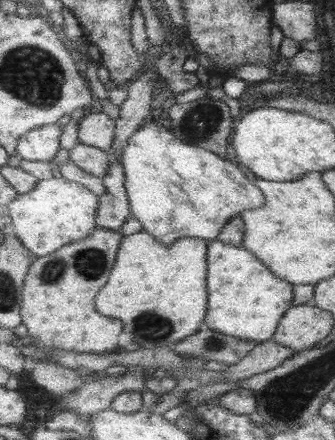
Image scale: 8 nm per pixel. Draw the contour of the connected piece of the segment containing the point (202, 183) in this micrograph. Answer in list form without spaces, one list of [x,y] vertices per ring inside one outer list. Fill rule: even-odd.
[[[149,125],[137,129],[124,148],[122,162],[126,175],[125,187],[129,197],[129,209],[140,221],[142,229],[166,246],[175,244],[182,237],[214,241],[222,234],[222,229],[230,219],[241,216],[248,209],[264,205],[264,193],[246,178],[238,163],[197,145],[184,143],[173,131],[168,131],[168,125]]]

